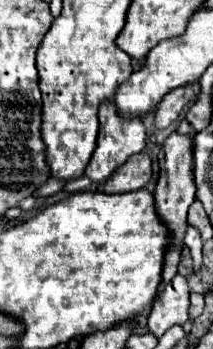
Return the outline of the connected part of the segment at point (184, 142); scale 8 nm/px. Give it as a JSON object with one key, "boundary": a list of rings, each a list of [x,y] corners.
{"boundary":[[[178,131],[170,133],[170,137],[164,141],[160,153],[158,153],[158,163],[160,163],[160,177],[158,177],[158,183],[156,183],[156,191],[154,191],[154,197],[156,197],[156,211],[160,215],[160,219],[164,221],[164,225],[172,231],[172,243],[166,251],[166,257],[164,257],[164,273],[162,273],[162,285],[160,289],[176,275],[178,271],[178,263],[180,263],[180,251],[182,251],[182,245],[184,245],[184,233],[186,233],[186,213],[188,213],[188,207],[194,203],[196,199],[196,183],[194,183],[194,157],[192,157],[192,147],[194,147],[194,141],[192,137],[186,137],[186,135],[180,135]]]}

